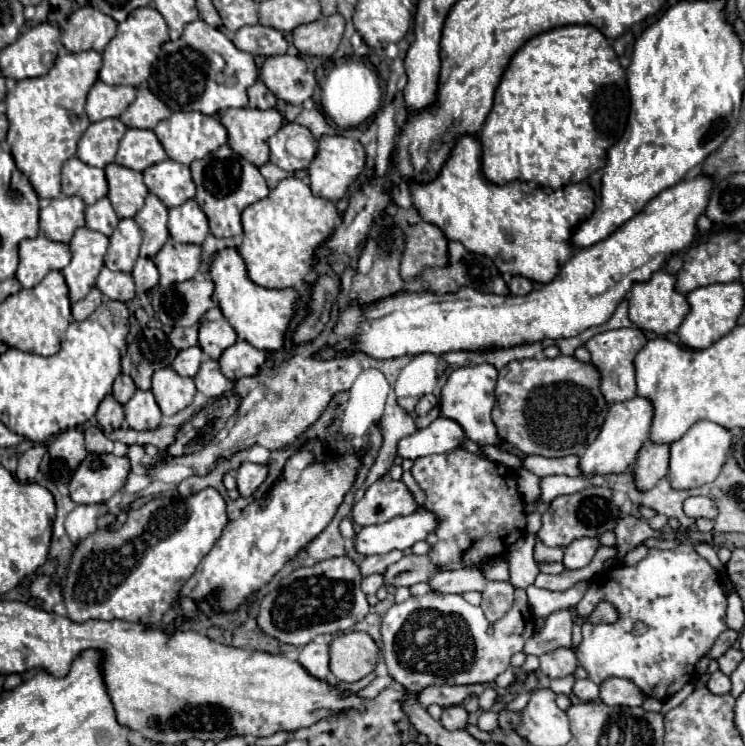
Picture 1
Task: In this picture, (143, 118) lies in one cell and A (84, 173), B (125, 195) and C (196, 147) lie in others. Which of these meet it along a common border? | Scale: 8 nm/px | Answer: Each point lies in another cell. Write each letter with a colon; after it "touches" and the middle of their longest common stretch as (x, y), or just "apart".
A: apart
B: apart
C: touches (163, 119)

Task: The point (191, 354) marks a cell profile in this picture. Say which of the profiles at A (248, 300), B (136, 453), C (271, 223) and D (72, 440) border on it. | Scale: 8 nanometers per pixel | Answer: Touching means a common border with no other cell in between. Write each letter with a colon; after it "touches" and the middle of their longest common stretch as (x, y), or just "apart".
A: apart
B: apart
C: apart
D: apart

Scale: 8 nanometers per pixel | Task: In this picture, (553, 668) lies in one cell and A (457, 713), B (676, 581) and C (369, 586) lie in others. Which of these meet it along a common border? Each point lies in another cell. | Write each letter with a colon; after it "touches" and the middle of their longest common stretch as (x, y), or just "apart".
A: apart
B: touches (576, 657)
C: apart

